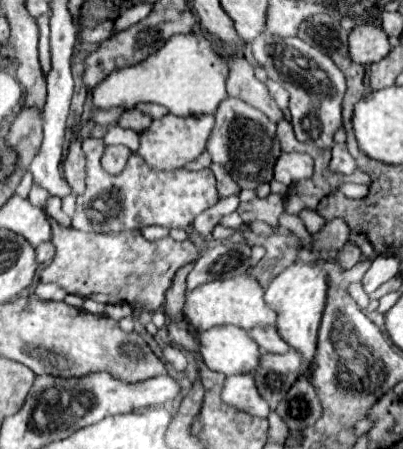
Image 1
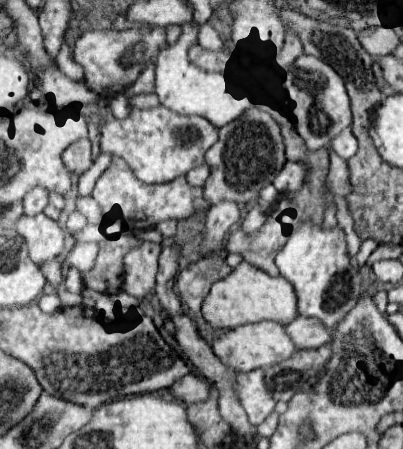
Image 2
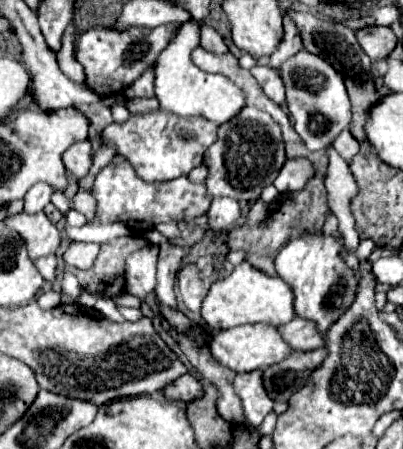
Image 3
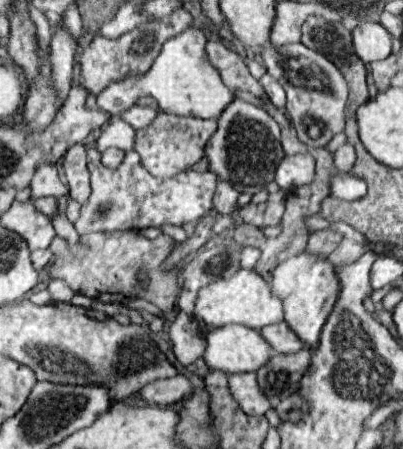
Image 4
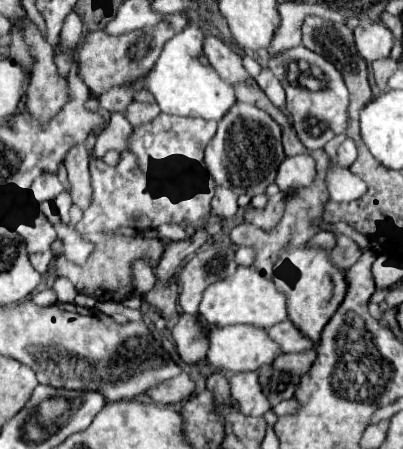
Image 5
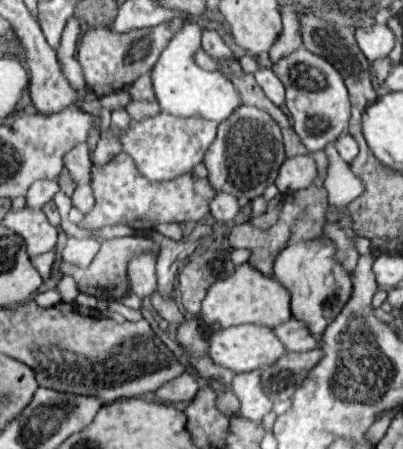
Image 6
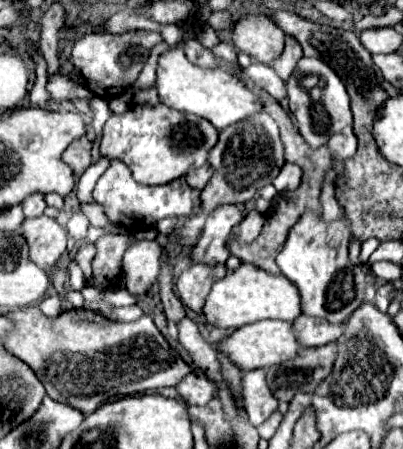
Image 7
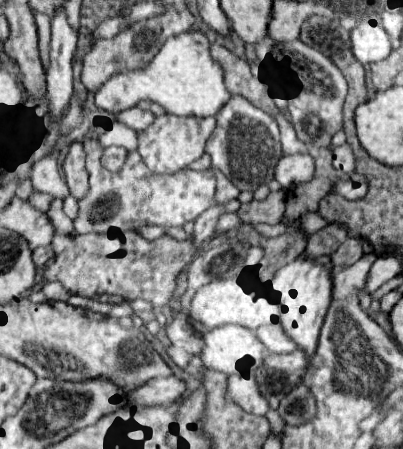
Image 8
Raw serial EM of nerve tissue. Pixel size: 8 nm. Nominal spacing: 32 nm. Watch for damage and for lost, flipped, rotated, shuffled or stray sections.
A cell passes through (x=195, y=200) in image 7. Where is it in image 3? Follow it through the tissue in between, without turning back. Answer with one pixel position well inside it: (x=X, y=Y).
(x=121, y=197)

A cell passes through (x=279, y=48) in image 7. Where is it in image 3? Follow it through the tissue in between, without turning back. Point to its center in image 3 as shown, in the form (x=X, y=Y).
(x=257, y=21)

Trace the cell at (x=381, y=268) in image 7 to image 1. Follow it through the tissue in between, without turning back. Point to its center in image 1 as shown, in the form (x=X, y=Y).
(x=384, y=267)

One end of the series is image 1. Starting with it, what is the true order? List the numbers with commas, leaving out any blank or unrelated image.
1, 8, 4, 5, 6, 3, 2, 7

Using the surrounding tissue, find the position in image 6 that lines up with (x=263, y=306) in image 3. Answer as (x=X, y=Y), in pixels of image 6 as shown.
(x=263, y=306)

